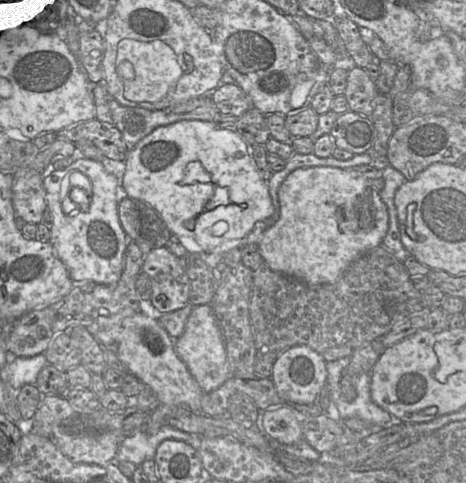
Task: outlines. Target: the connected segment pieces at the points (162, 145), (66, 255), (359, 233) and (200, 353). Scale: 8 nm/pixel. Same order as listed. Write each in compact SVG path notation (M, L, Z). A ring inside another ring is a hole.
M183 120L160 126L140 140L135 146L130 146L125 159L124 176L121 178L121 189L122 194L134 201L143 201L158 212L172 235L192 237L205 252L226 252L241 245L242 239L254 228L256 222L266 220L274 213L268 183L256 169L255 162L249 154L249 144L237 131L220 128L211 121Z
M76 155L68 167L54 170L48 177L43 177L43 185L47 207L51 214L49 242L67 268L72 281L94 282L101 285L116 284L124 268L127 247L127 234L118 216L118 202L121 197L118 178L109 172L102 162ZM71 170L78 170L90 179L92 194L88 207L80 207L74 214L66 215L61 207L60 189L62 179Z
M328 166L291 172L278 191L280 218L259 243L264 262L273 271L308 285L336 283L355 261L382 245L387 234L387 206L371 181Z
M210 304L197 305L193 308L187 318L184 333L174 339L174 345L178 356L204 393L212 392L232 377L223 334Z

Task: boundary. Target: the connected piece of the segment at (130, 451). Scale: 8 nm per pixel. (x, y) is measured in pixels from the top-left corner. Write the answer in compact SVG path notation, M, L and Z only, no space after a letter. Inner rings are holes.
M164 424L154 435L148 435L139 430L122 439L115 456L115 462L131 462L136 466L140 466L146 460L154 460L159 444L166 439L183 441L198 450L201 438L198 435L178 430L168 424Z

